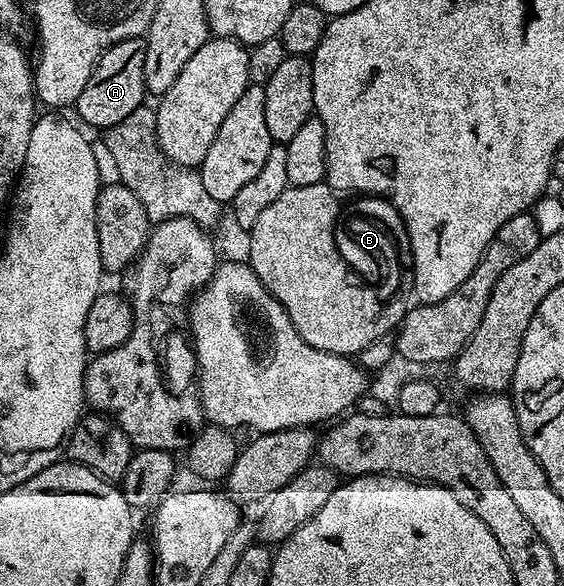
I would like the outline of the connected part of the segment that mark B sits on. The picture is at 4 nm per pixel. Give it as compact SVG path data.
M370 194L362 198L355 198L351 205L344 207L335 222L335 241L341 258L350 266L352 272L360 280L377 289L378 295L387 298L390 292L399 288L399 259L410 257L411 243L407 237L407 231L403 228L403 219L397 214L397 210L388 201Z

